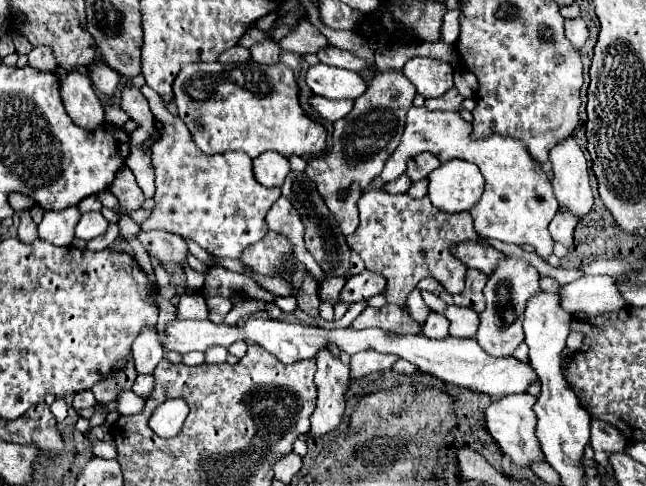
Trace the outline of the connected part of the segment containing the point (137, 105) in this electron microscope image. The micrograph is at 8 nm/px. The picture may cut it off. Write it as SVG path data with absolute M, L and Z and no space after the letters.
M126 86L122 90L122 96L120 96L120 106L124 112L130 114L130 118L134 122L140 124L140 134L130 134L130 142L132 146L140 146L148 132L152 130L154 126L154 114L150 112L150 106L148 106L148 100L144 98L144 94L140 92L140 88L134 88L134 86Z

